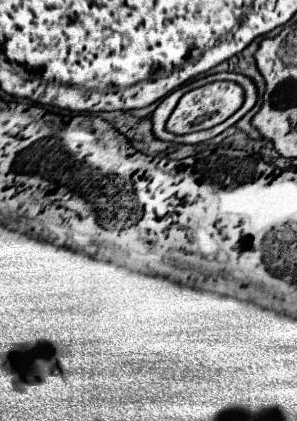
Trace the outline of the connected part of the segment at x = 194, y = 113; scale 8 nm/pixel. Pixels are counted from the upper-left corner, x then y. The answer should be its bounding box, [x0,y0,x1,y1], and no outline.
[166,81,244,135]

